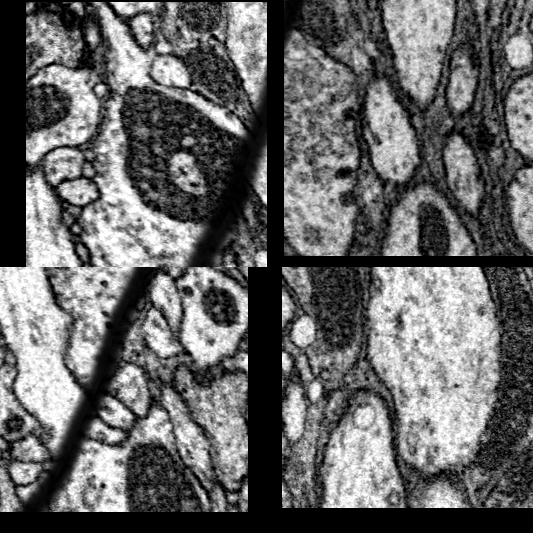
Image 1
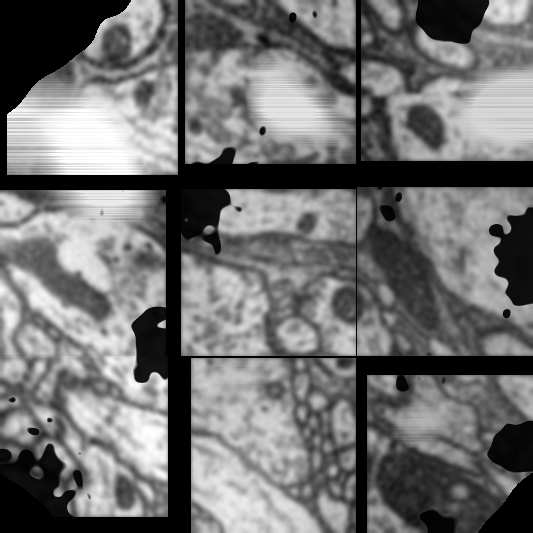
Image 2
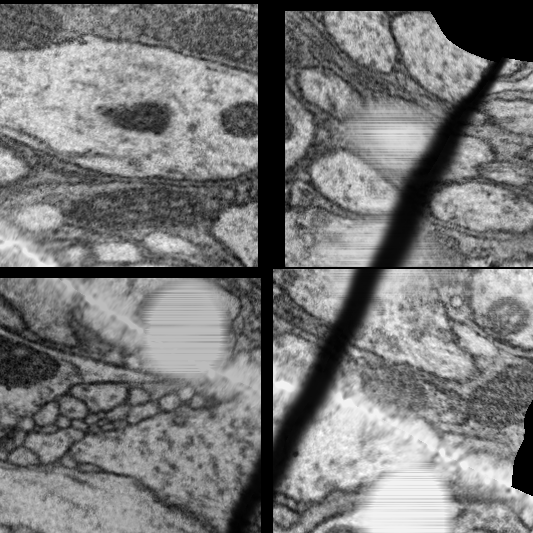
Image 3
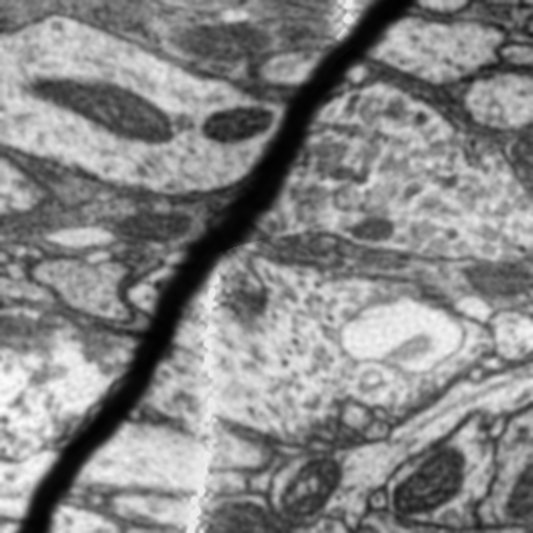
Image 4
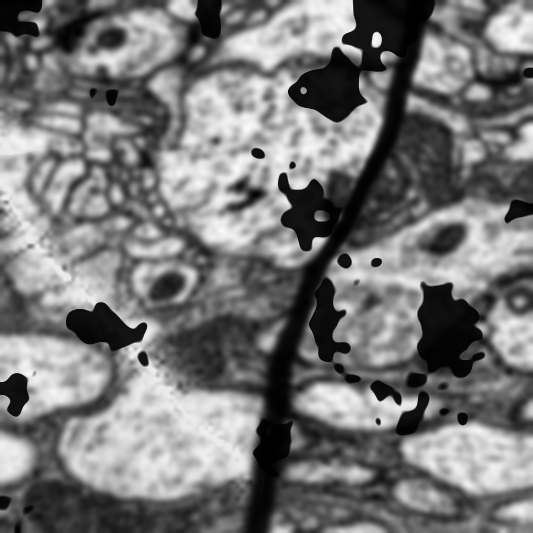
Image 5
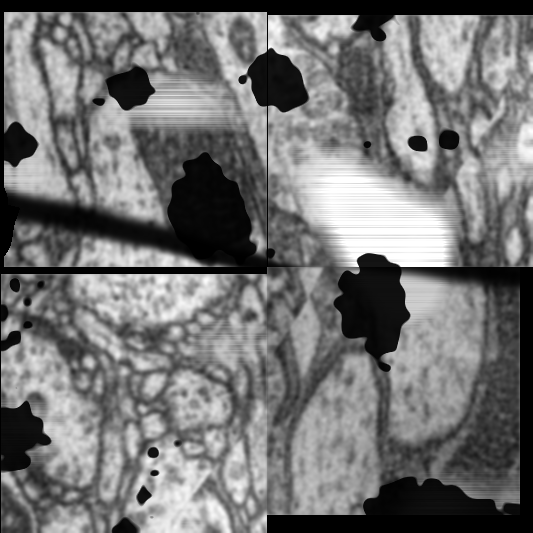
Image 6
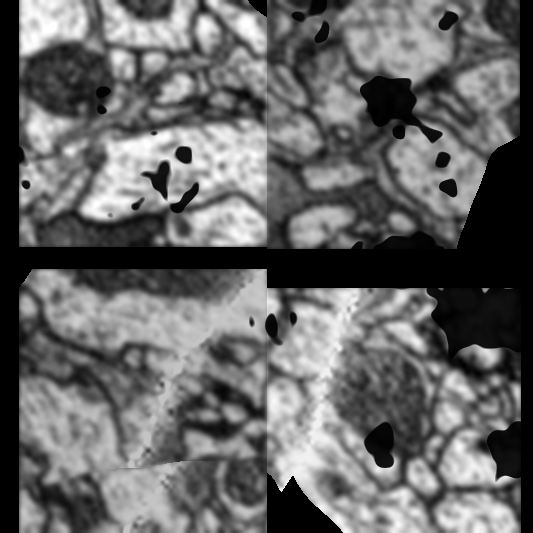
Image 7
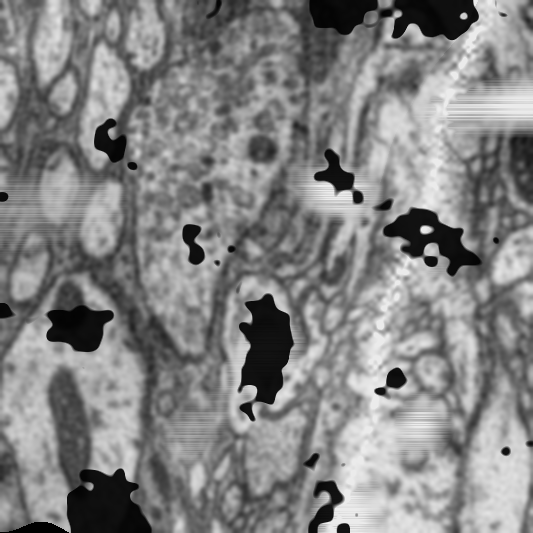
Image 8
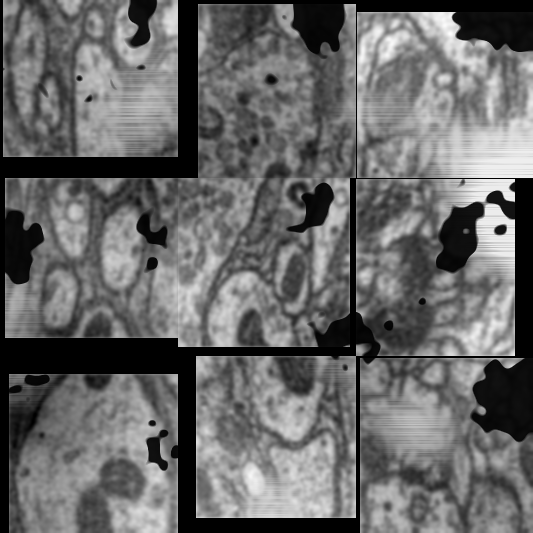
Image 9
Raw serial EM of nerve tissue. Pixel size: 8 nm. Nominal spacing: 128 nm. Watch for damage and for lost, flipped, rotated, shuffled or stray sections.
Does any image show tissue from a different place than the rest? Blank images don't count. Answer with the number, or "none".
7

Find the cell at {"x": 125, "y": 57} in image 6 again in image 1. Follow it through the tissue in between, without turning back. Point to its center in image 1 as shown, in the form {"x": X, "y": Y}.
{"x": 141, "y": 26}

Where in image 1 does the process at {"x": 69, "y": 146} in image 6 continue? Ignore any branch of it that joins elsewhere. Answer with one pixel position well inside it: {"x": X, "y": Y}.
{"x": 62, "y": 164}

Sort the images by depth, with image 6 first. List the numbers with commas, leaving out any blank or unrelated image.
6, 5, 1, 2, 3, 4, 8, 9

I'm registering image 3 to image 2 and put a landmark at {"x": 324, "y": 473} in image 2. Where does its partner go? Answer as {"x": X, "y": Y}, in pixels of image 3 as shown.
{"x": 76, "y": 430}

